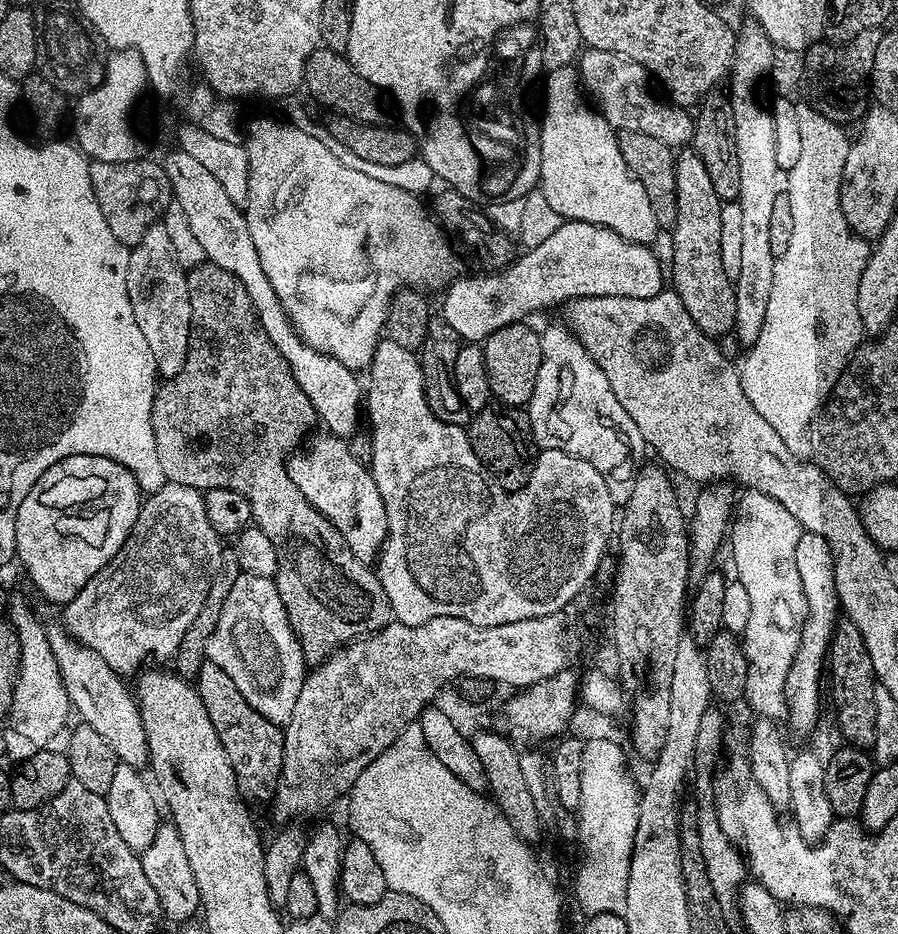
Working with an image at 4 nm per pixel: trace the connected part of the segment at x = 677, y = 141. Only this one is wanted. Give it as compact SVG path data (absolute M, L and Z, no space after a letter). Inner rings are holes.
M585 47L578 56L578 71L583 91L590 97L600 116L606 118L617 133L648 134L673 150L683 149L691 141L694 120L689 109L667 99L659 100L648 89L650 74L638 62L610 50Z

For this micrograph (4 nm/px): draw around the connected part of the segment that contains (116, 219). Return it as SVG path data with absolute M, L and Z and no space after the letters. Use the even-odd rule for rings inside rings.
M147 158L131 160L130 162L92 162L89 163L90 182L94 186L94 198L98 198L98 206L102 206L102 218L106 218L106 226L110 226L114 238L122 242L129 250L135 248L136 244L142 241L142 236L146 234L152 224L157 223L169 211L173 203L172 183L166 178L163 163Z

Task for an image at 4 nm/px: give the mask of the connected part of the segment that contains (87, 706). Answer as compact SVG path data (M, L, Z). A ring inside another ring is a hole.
M63 623L47 625L50 650L58 660L58 670L66 686L68 701L72 703L75 715L89 724L102 738L106 738L110 750L114 750L117 761L126 766L144 770L149 767L148 739L142 726L142 714L133 689L126 685L125 677L119 676L113 668L106 666L106 660L85 644L77 644Z

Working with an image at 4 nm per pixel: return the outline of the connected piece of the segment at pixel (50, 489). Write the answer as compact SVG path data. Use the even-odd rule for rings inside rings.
M67 456L50 466L18 506L16 519L16 556L24 563L33 586L57 606L69 604L82 586L118 554L138 518L141 503L140 483L132 471L109 456Z

